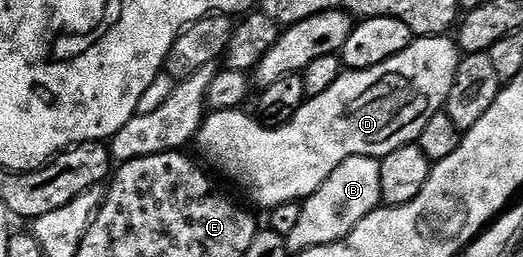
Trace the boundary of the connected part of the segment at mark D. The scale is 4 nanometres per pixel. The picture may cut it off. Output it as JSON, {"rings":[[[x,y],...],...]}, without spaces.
{"rings":[[[452,36],[418,37],[403,51],[399,51],[399,55],[387,59],[387,63],[379,63],[379,67],[371,67],[370,69],[350,69],[342,72],[341,77],[335,79],[335,83],[331,83],[331,87],[327,87],[327,91],[323,91],[323,95],[315,95],[314,97],[308,98],[305,104],[299,107],[299,111],[289,120],[289,124],[287,125],[266,127],[261,124],[256,116],[250,115],[250,117],[248,117],[245,111],[241,109],[210,112],[201,123],[201,129],[195,138],[195,146],[197,145],[198,151],[201,152],[219,172],[226,173],[239,188],[245,189],[246,195],[249,196],[262,211],[268,211],[275,207],[279,207],[283,203],[291,203],[292,201],[304,202],[305,198],[310,197],[310,195],[331,175],[331,171],[335,171],[335,167],[339,167],[339,163],[343,163],[348,157],[376,157],[380,159],[387,155],[391,155],[391,151],[395,151],[398,147],[414,144],[417,137],[423,131],[423,127],[427,127],[427,122],[430,121],[435,114],[444,110],[445,103],[451,95],[453,81],[457,78],[457,68],[459,67],[462,56],[463,54],[461,50],[457,48],[457,42]]]}

